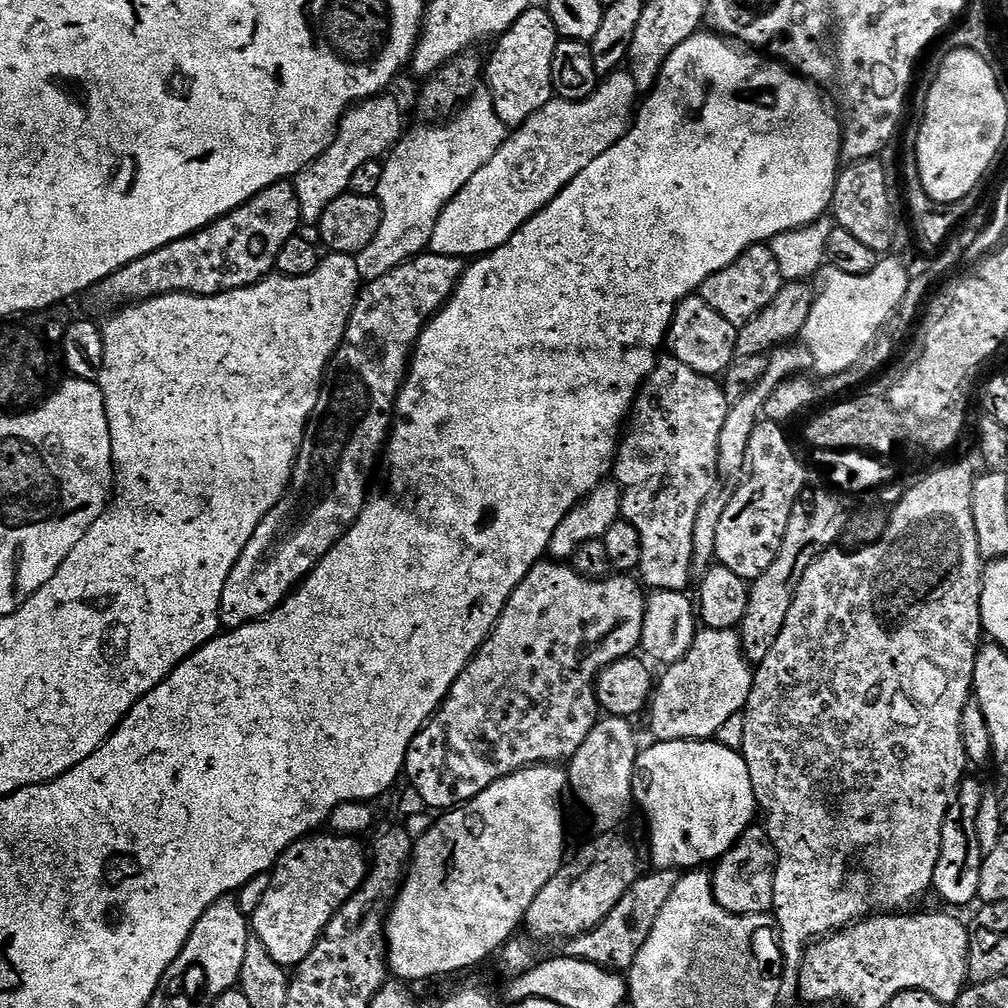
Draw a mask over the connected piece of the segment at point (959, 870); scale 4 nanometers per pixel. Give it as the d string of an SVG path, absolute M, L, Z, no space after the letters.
M971 778L961 783L950 810L946 814L946 822L942 826L942 846L938 866L934 870L932 888L948 904L968 904L980 894L980 865L982 853L979 848L977 825L978 808L982 788Z

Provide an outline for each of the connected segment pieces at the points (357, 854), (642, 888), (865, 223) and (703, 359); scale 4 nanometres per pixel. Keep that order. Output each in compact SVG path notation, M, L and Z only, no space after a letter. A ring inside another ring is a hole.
M335 834L320 835L307 835L304 839L297 840L280 855L280 861L270 873L272 877L270 890L266 890L266 898L262 898L262 906L258 906L258 910L250 916L250 928L255 939L260 940L262 946L266 946L266 950L270 950L270 958L274 958L274 962L278 962L285 970L295 969L297 964L301 964L312 953L321 934L324 933L324 928L334 918L334 914L340 911L343 904L363 886L368 878L370 860L366 855L366 848L364 852L359 839Z
M657 868L649 873L649 876L648 873L641 875L634 882L632 889L620 899L614 910L610 910L610 914L597 928L567 941L567 955L609 970L631 968L634 958L638 958L638 950L646 946L646 938L650 938L654 922L658 922L658 914L662 914L662 906L670 902L670 894L674 894L674 886L678 886L681 877L675 868Z
M856 158L851 161L849 166L841 167L836 178L836 189L832 195L831 215L839 227L844 228L858 242L863 242L870 246L878 254L888 254L892 248L892 235L895 234L896 228L892 225L892 192L888 189L888 172L879 164L876 158Z
M693 294L676 307L672 324L668 327L666 348L679 364L690 366L690 370L703 376L716 378L727 372L737 359L737 331L730 322L726 322L726 318L722 318L722 314L718 314L718 310L710 310L699 294Z

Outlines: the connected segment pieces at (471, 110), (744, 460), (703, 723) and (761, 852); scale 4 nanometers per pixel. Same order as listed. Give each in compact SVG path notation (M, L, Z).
M484 86L477 88L447 122L420 127L424 128L405 131L383 161L382 182L378 182L375 194L382 210L380 229L374 234L374 242L355 255L361 281L382 278L382 274L390 274L390 270L421 255L428 248L442 210L498 154L510 135Z
M791 343L782 344L767 353L768 365L766 374L762 374L762 382L750 390L750 394L730 405L726 414L726 422L722 426L722 434L718 434L718 462L716 463L716 484L706 494L706 502L698 510L698 518L694 518L694 554L692 555L692 574L699 578L705 576L716 560L716 542L718 540L718 522L722 522L722 514L726 514L726 506L730 506L730 498L738 494L738 490L746 479L748 468L748 447L750 434L754 434L756 425L761 423L762 409L766 398L783 380L791 380L797 374L804 374L812 368L812 358L808 349L797 348Z
M704 628L697 631L690 650L676 664L663 669L664 677L659 677L650 701L652 712L652 732L657 741L661 740L711 740L722 725L735 716L741 715L750 698L752 689L753 665L744 655L740 645L740 634L736 630L714 630Z
M767 827L748 828L739 842L715 861L711 869L712 893L718 906L722 906L735 916L762 916L771 913L774 902L775 869L776 851L768 837Z

